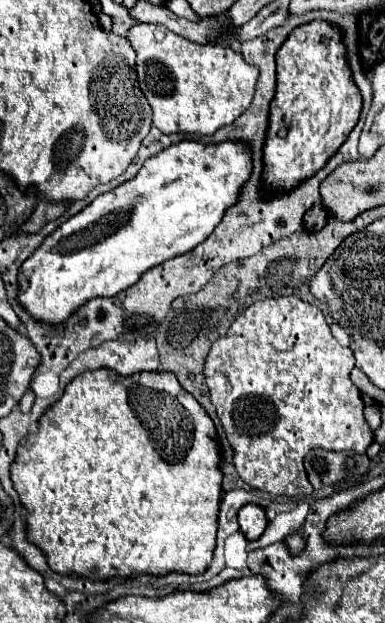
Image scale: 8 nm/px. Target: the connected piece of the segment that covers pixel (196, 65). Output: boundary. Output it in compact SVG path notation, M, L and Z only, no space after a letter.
M135 23L127 31L127 41L137 53L137 79L143 95L153 109L153 125L163 133L199 133L213 135L219 127L231 125L251 103L257 83L257 69L247 65L241 53L229 45L197 45L163 29L161 25Z

